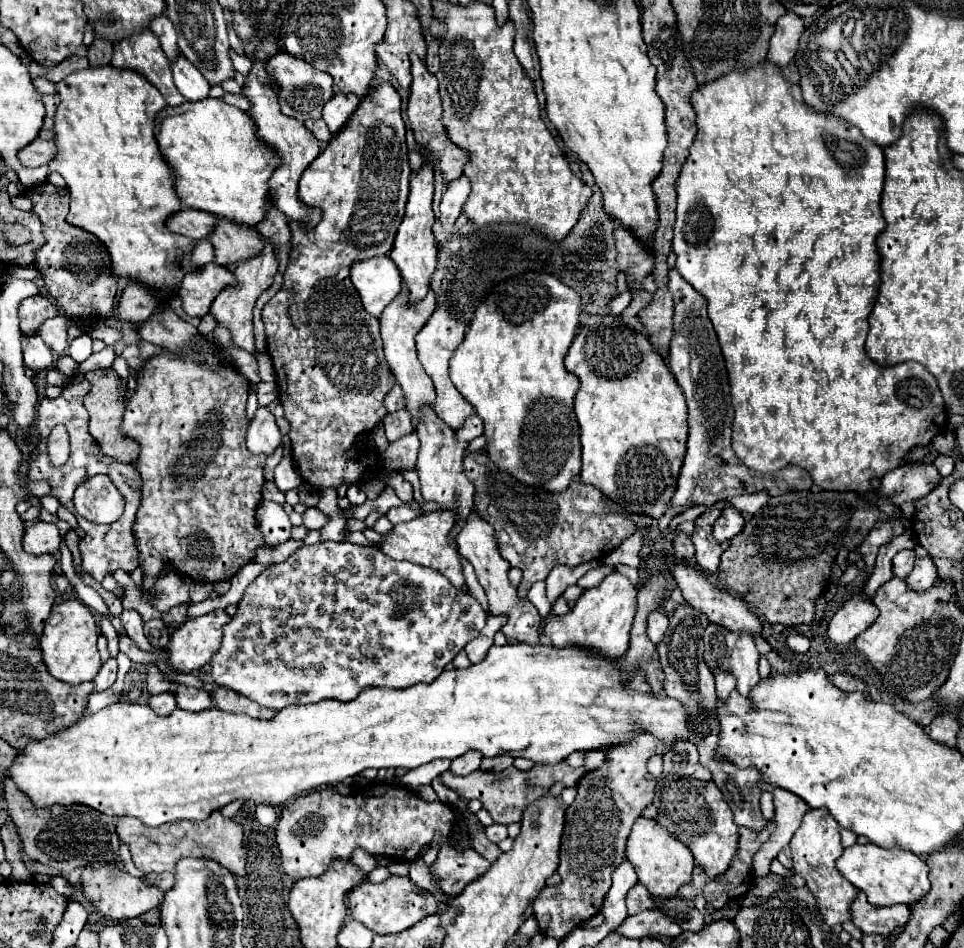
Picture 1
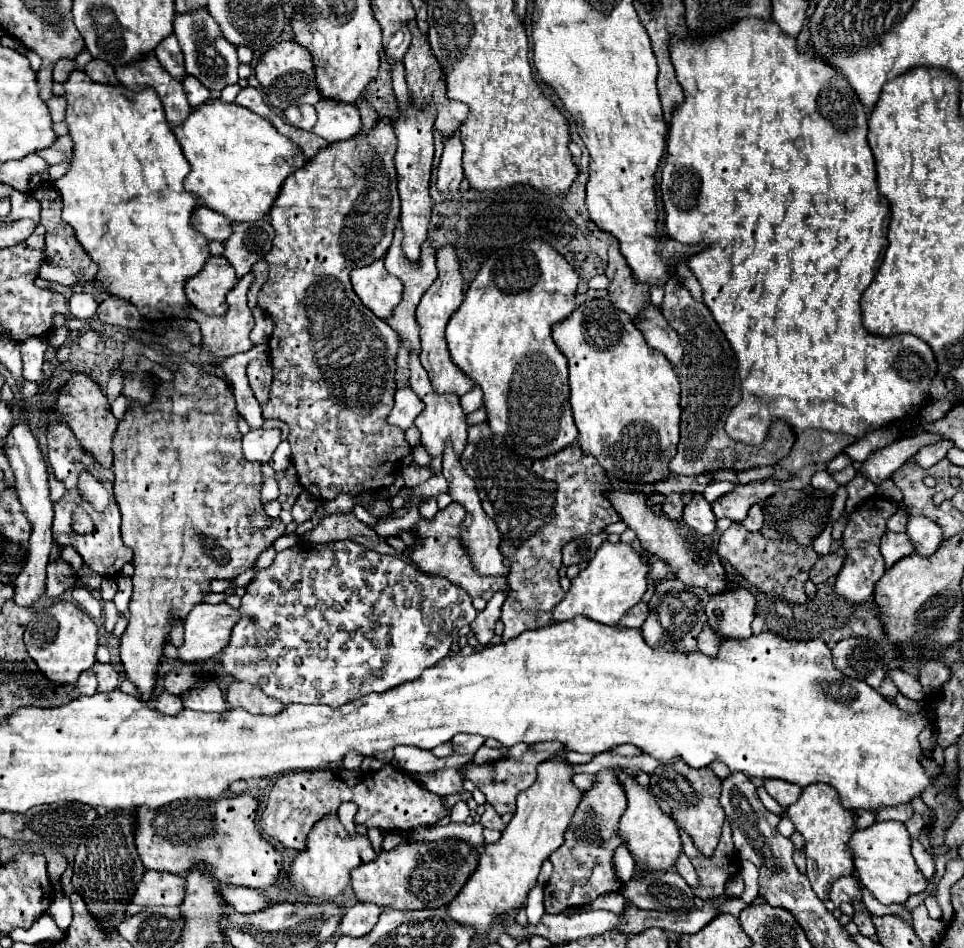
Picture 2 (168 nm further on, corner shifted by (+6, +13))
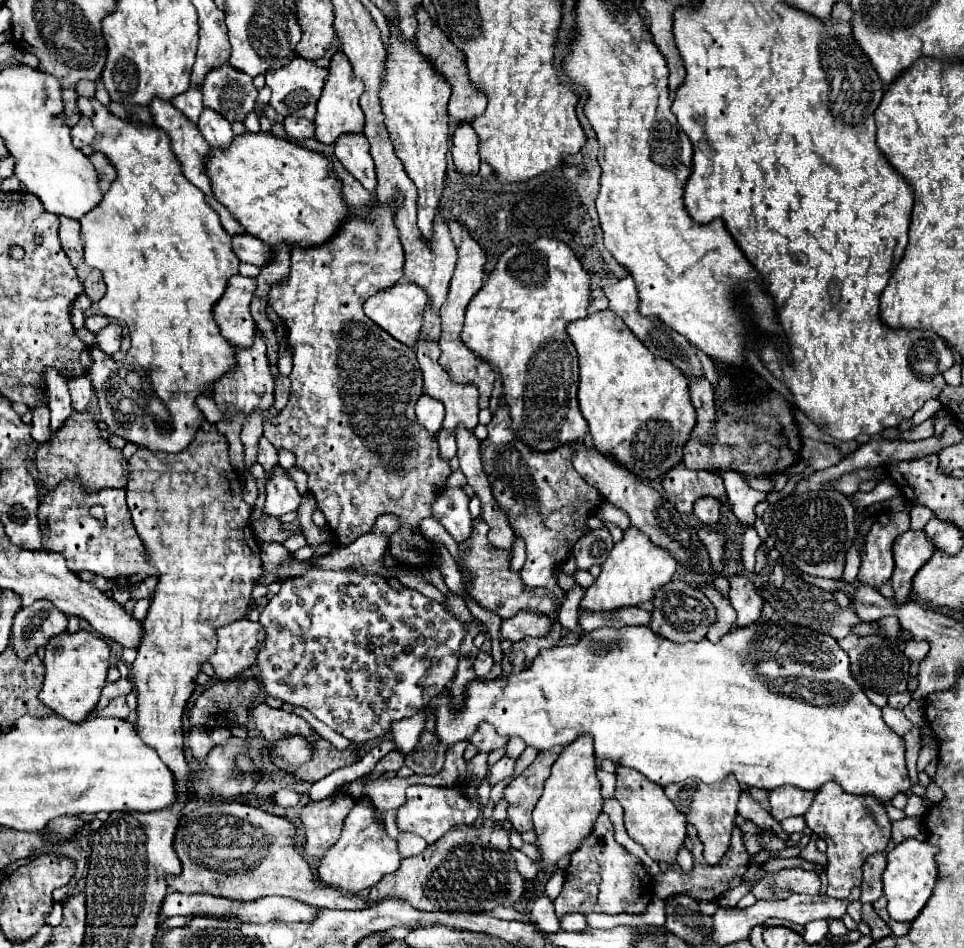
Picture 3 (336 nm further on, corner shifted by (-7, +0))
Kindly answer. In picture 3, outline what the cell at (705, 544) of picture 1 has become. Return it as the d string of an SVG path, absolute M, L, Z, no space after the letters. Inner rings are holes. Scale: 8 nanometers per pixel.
M700 498L694 504L694 516L704 524L704 526L718 526L720 522L720 502L716 502L714 498Z

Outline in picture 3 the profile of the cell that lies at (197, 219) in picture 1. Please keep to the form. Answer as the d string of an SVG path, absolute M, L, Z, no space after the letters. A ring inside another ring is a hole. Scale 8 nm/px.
M250 234L232 236L232 244L234 244L234 254L242 262L250 262L254 266L264 266L270 260L270 246L266 246L264 242L260 242L258 238L254 238Z

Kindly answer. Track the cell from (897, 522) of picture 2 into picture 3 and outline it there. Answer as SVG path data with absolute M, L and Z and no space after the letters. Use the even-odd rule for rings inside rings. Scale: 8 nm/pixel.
M912 506L910 510L910 518L912 518L912 524L910 524L910 530L918 532L918 530L924 530L926 522L932 518L932 510L926 508L926 506Z

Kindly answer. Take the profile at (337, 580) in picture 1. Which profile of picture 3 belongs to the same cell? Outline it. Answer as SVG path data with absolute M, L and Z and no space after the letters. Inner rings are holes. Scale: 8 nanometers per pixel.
M308 568L308 572L304 576L298 578L288 578L282 580L280 584L280 592L266 604L266 608L260 614L260 624L266 630L266 640L262 642L262 646L258 648L258 656L256 656L256 668L260 672L260 684L266 696L278 698L288 706L302 706L306 710L310 710L320 722L324 722L326 726L330 726L334 732L342 734L344 738L352 740L352 742L366 742L366 740L374 740L374 738L384 738L390 730L390 720L402 720L408 718L412 714L416 714L420 708L424 708L436 694L440 694L448 682L454 678L456 674L456 666L458 666L458 656L460 656L460 644L464 640L464 636L472 630L478 630L480 626L484 626L478 618L474 618L472 622L464 624L458 616L454 616L448 608L444 608L442 604L438 604L436 600L420 594L418 590L412 588L392 588L388 584L388 580L380 574L360 574L356 568L346 568L346 570L322 570L322 568Z

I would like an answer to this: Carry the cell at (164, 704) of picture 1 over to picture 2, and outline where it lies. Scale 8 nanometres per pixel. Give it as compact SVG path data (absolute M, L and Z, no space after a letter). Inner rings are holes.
M165 691L155 701L155 705L157 705L157 711L163 715L179 715L185 709L183 701L179 697L169 697L169 693L165 693Z

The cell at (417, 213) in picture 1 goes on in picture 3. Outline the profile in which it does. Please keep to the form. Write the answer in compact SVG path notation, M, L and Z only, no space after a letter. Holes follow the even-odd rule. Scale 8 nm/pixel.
M392 30L392 46L388 50L388 60L386 60L386 74L384 74L384 84L382 84L382 112L386 118L386 128L392 138L392 144L396 148L398 158L404 164L406 174L412 178L412 182L418 188L418 228L426 240L432 236L432 222L434 216L438 214L440 206L440 196L444 190L444 178L446 178L446 152L448 152L448 100L450 100L450 84L434 72L430 62L416 50L412 44L404 44L398 40L400 34Z

